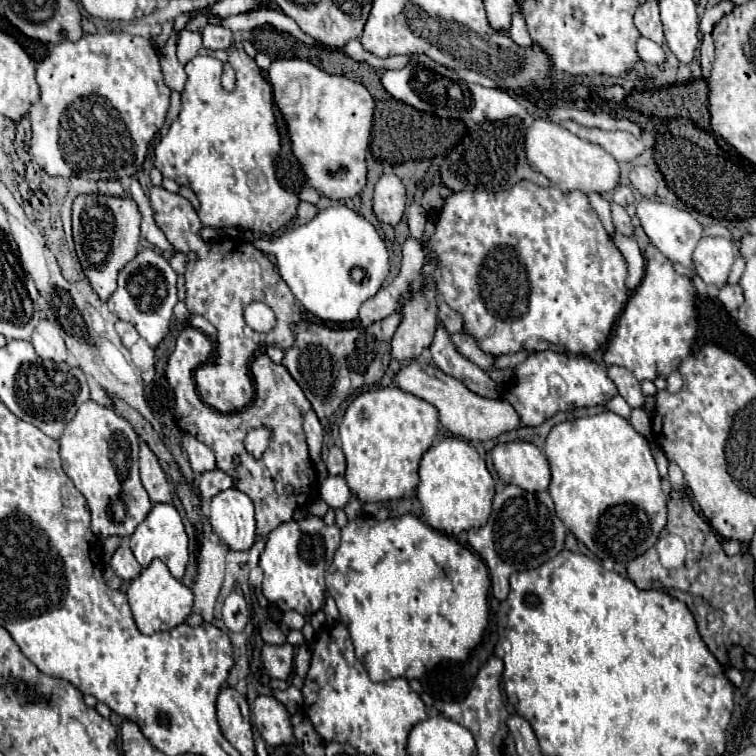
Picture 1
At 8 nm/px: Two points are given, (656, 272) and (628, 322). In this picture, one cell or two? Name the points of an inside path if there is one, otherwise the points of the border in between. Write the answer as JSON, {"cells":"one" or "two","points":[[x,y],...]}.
{"cells":"one","points":[[640,315],[631,319]]}

